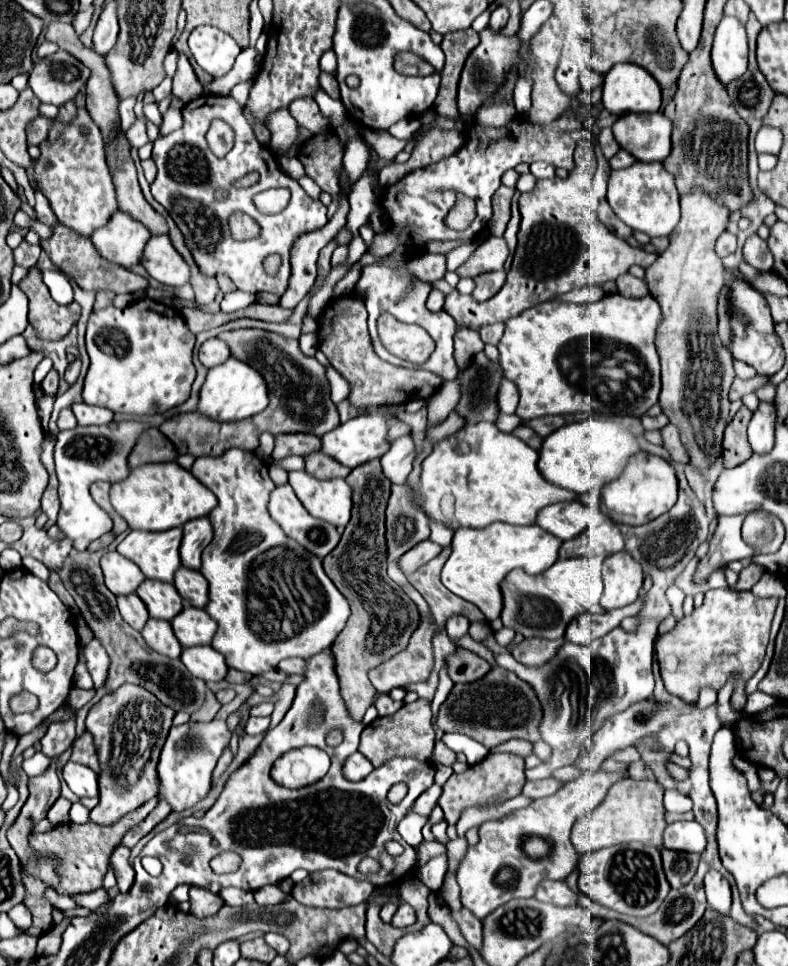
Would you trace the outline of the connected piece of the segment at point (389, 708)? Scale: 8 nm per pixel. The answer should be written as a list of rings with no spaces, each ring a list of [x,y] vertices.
[[[379,694],[377,700],[375,700],[375,708],[379,710],[379,716],[391,716],[391,714],[395,714],[401,706],[403,706],[403,702],[391,700],[387,694]]]

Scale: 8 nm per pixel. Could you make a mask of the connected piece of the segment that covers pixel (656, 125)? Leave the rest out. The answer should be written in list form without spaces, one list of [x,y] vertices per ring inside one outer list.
[[[663,112],[625,114],[613,124],[617,144],[639,162],[661,162],[671,152],[673,124]]]

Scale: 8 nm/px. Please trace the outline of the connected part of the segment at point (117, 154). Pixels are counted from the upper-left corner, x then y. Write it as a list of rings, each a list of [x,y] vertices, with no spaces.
[[[105,140],[105,150],[121,212],[139,220],[153,236],[167,234],[169,226],[165,218],[157,210],[153,210],[153,206],[145,200],[141,192],[135,166],[129,156],[127,140]]]

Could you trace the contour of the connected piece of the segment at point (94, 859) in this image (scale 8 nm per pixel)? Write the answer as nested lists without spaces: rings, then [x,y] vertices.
[[[155,798],[145,802],[141,808],[125,814],[119,822],[115,822],[113,826],[95,826],[95,824],[61,824],[55,826],[53,830],[45,832],[45,834],[31,834],[31,846],[41,852],[41,854],[55,854],[63,864],[59,868],[59,894],[77,894],[77,892],[93,892],[97,888],[101,888],[103,876],[107,874],[109,868],[109,856],[115,850],[115,846],[119,846],[121,836],[137,826],[141,820],[145,820],[145,816],[155,808]]]

